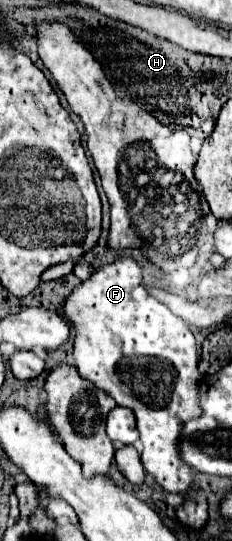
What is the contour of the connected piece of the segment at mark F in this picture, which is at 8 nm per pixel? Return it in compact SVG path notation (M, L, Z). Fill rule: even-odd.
M120 255L114 263L100 267L88 281L82 281L82 285L66 299L64 311L76 331L74 359L80 377L92 381L96 389L104 391L118 405L134 411L142 443L140 457L146 473L152 475L164 491L188 495L194 485L194 469L180 459L180 431L188 419L196 419L196 415L200 415L200 357L196 339L188 325L146 291L140 267L130 255Z

